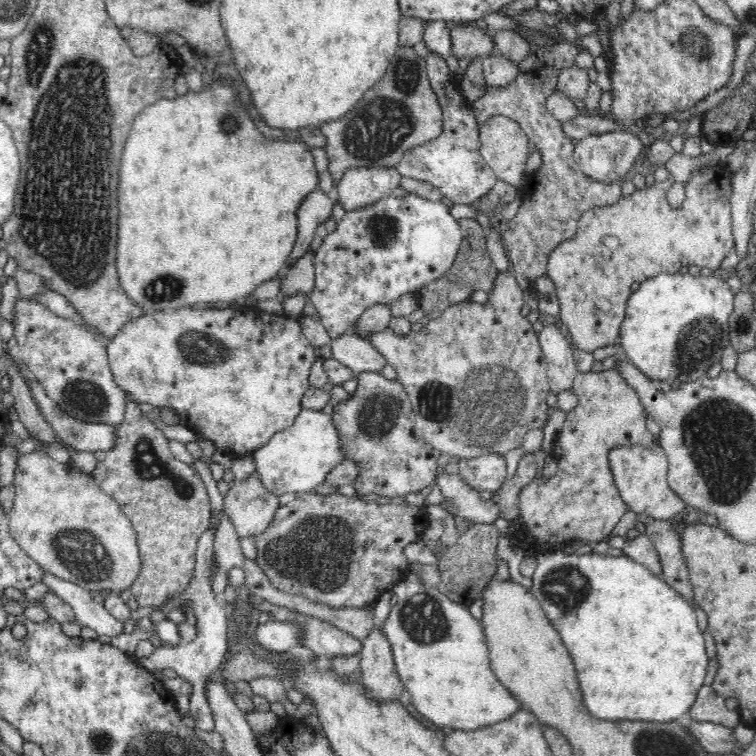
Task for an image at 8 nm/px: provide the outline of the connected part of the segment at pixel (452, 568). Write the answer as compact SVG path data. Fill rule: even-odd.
M474 523L468 530L461 532L456 544L438 560L440 578L445 581L445 584L440 586L440 591L452 594L457 603L462 602L468 606L473 603L496 572L499 563L496 557L498 537L494 523Z

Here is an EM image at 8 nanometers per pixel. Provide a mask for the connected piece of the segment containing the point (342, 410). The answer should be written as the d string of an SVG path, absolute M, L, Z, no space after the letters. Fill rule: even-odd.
M364 372L356 376L356 392L348 400L342 400L338 408L334 408L331 416L344 460L352 460L359 466L358 475L351 482L356 488L356 494L358 496L377 494L381 497L381 501L396 501L432 485L438 470L437 453L414 432L411 403L402 384L398 380L386 379L381 373Z

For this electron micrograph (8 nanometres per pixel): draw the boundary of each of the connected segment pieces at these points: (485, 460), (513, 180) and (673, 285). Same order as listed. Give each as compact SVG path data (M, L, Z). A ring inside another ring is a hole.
M492 452L479 457L460 458L458 466L462 480L478 493L486 490L496 493L506 478L506 461L502 453Z
M496 115L488 118L479 127L479 139L481 156L484 161L495 172L498 180L514 185L516 188L523 189L526 184L527 175L524 173L524 166L531 153L532 145L529 138L521 130L520 125L511 118Z
M719 272L710 276L699 275L694 277L690 273L680 274L659 274L652 278L646 279L640 283L638 290L629 294L627 303L625 304L625 315L620 323L620 346L626 352L626 357L630 358L630 362L635 368L638 368L642 375L648 377L650 380L666 380L672 384L675 380L680 380L680 383L693 382L693 380L700 379L705 376L706 371L711 366L717 366L722 358L722 350L730 346L730 328L728 328L728 319L730 313L734 310L734 293L731 291L729 284L726 281L725 275Z

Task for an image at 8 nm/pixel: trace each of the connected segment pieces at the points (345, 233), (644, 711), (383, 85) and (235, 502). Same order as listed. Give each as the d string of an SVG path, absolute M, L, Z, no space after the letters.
M399 187L383 199L373 201L372 204L365 205L362 208L351 209L345 212L342 219L337 222L336 228L324 238L322 246L314 252L315 284L312 294L309 296L312 304L316 308L316 312L320 315L319 321L324 325L324 328L328 331L332 339L349 333L351 325L368 307L383 306L384 304L388 304L388 302L392 302L392 300L396 300L396 298L400 298L400 296L404 296L404 294L408 294L408 292L416 293L418 288L422 289L422 286L428 285L428 282L434 282L449 271L454 264L462 240L460 225L450 215L449 209L441 201L434 202L429 199L424 199Z
M550 548L540 551L535 555L537 559L536 568L532 578L532 596L541 604L549 621L557 630L561 643L566 646L573 666L576 666L577 686L581 692L581 702L590 711L592 716L599 719L615 720L652 720L652 721L671 721L686 717L690 707L699 693L700 687L704 686L704 677L710 659L706 655L704 648L704 638L702 632L698 630L696 623L696 612L692 610L689 602L677 591L674 590L663 579L652 573L645 566L633 561L628 555L620 556L603 555L598 553L577 555L567 552L566 549Z
M409 44L401 45L391 58L387 72L380 77L364 94L363 97L342 118L332 120L322 130L326 138L326 156L328 170L332 175L333 184L340 182L341 174L354 167L394 167L401 157L413 146L424 144L441 133L441 110L437 96L429 88L426 59L421 58Z
M256 475L235 479L224 497L223 512L235 526L239 538L254 537L266 530L280 508L279 497L266 491Z

